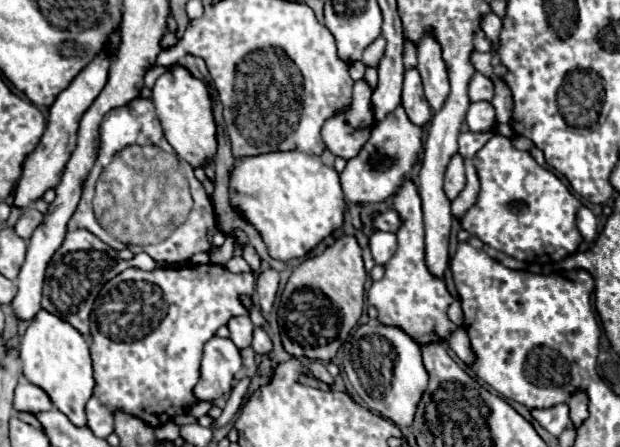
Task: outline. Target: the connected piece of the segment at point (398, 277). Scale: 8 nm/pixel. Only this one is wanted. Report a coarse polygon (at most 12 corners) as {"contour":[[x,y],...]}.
{"contour":[[418,185],[392,197],[402,223],[384,277],[368,289],[382,325],[416,343],[446,341],[456,325],[444,281],[424,263]]}

